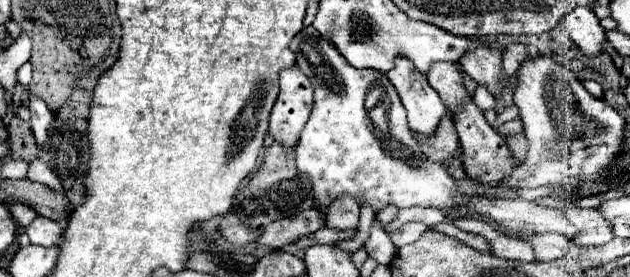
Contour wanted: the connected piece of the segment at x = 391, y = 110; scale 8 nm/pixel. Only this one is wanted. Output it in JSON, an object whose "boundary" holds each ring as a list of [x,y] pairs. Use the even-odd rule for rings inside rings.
{"boundary":[[[310,25],[302,29],[290,43],[290,49],[296,55],[298,67],[308,75],[308,79],[314,85],[314,109],[310,113],[310,119],[298,139],[296,145],[296,165],[298,171],[306,173],[312,179],[314,185],[314,199],[318,207],[328,207],[332,199],[336,199],[342,193],[354,195],[358,201],[366,201],[374,211],[380,211],[382,207],[394,203],[396,207],[438,207],[442,211],[448,209],[460,209],[462,213],[476,211],[482,215],[488,215],[494,223],[502,227],[502,231],[514,233],[518,237],[528,237],[534,233],[560,233],[567,239],[572,239],[578,231],[568,221],[562,209],[558,207],[544,207],[536,205],[536,201],[526,199],[488,199],[488,197],[466,197],[456,191],[456,179],[450,175],[450,171],[442,163],[432,163],[424,157],[420,151],[420,145],[414,141],[406,111],[402,103],[398,101],[398,93],[388,83],[386,75],[372,69],[356,69],[346,63],[346,59],[336,51],[336,47],[328,41],[324,41],[316,29]]]}

